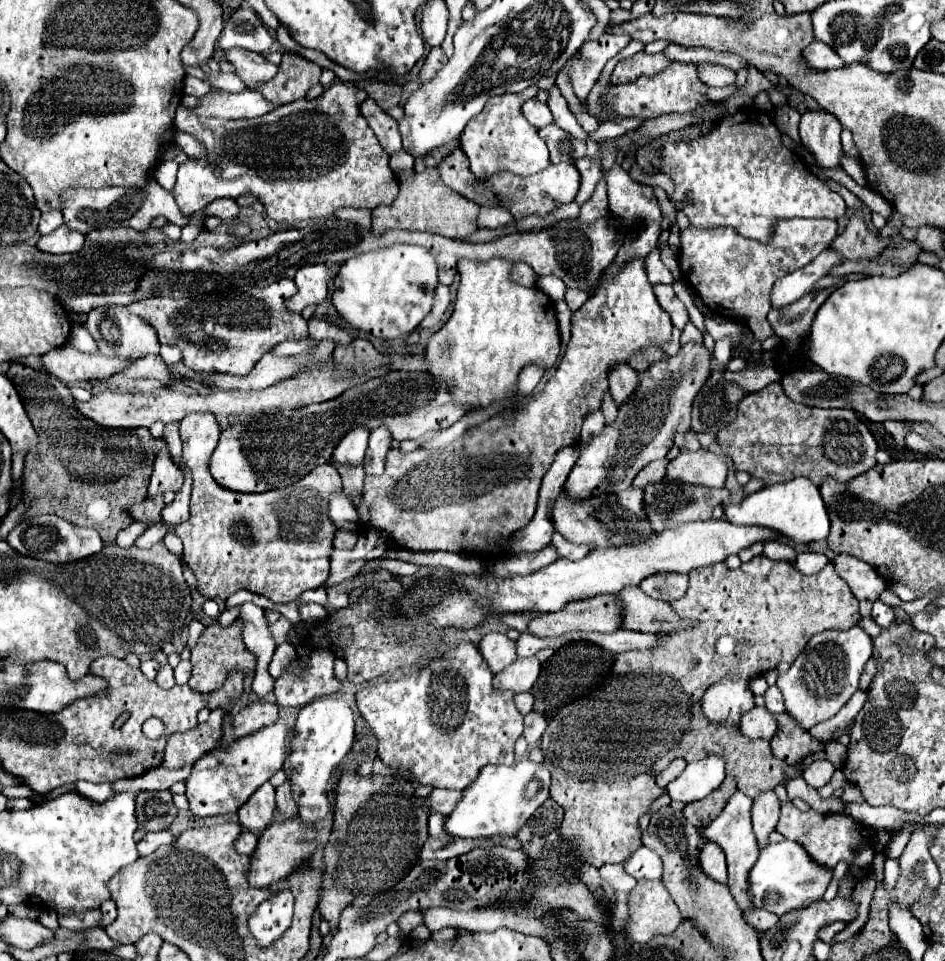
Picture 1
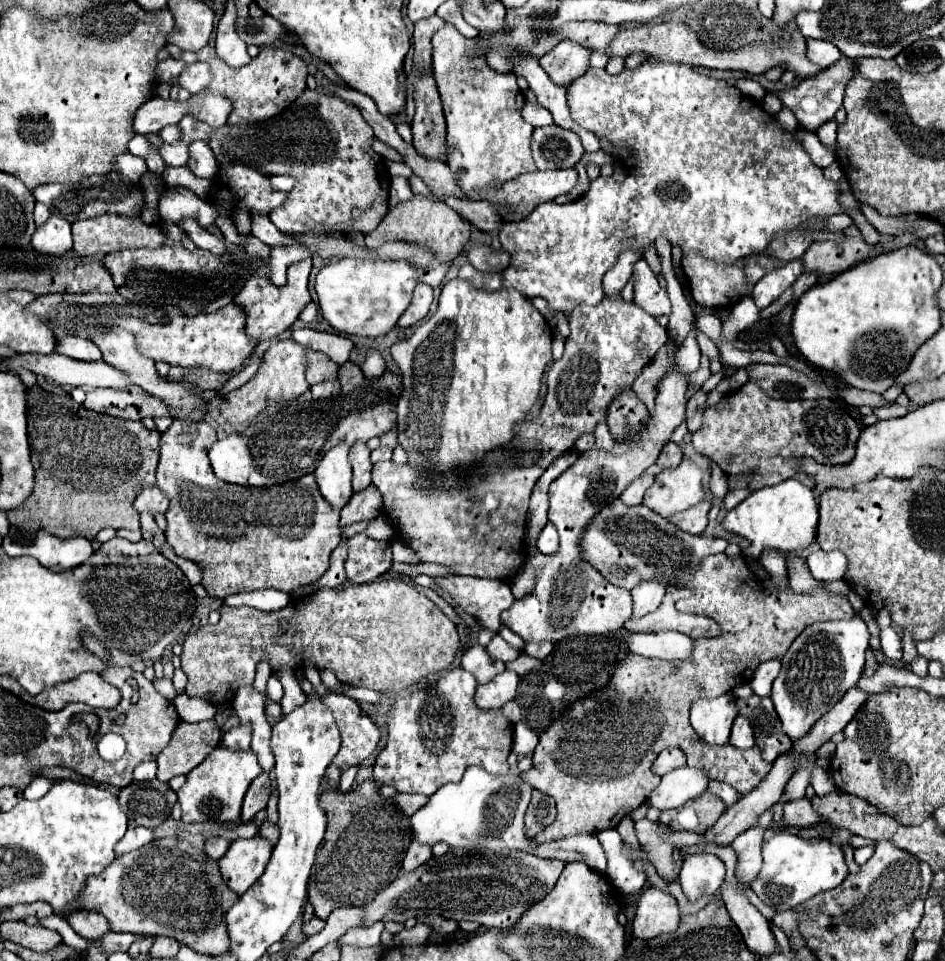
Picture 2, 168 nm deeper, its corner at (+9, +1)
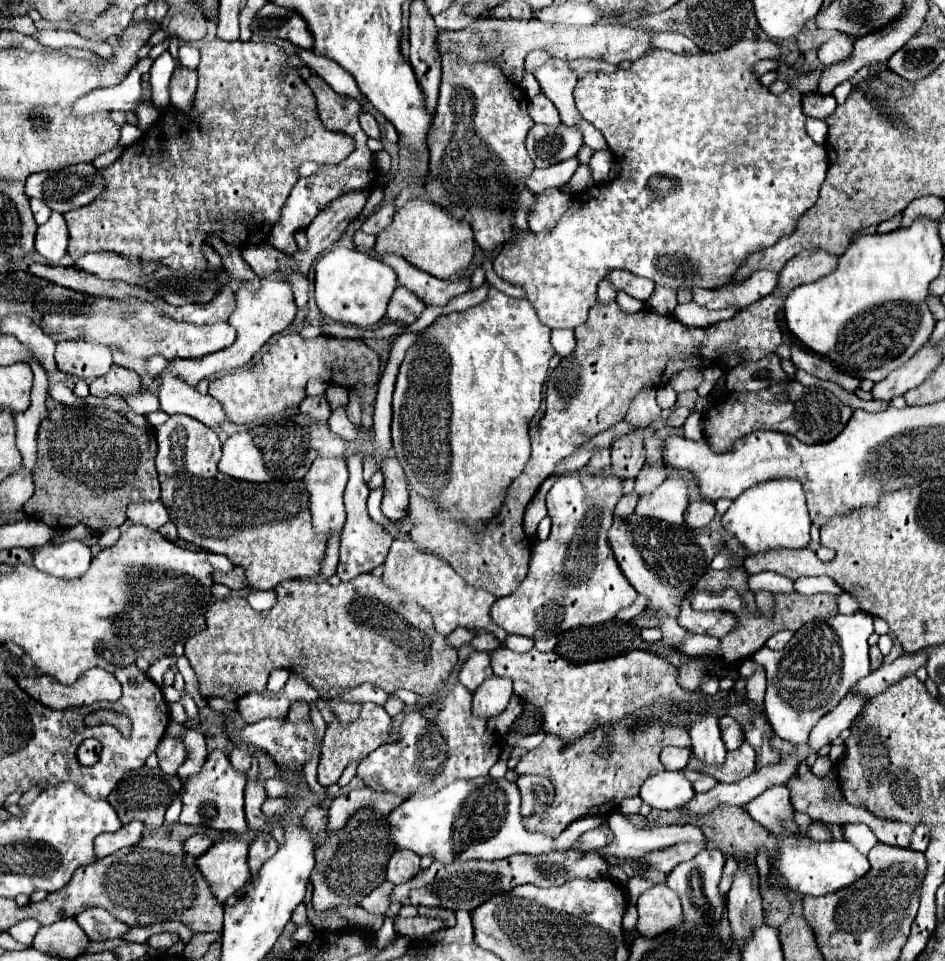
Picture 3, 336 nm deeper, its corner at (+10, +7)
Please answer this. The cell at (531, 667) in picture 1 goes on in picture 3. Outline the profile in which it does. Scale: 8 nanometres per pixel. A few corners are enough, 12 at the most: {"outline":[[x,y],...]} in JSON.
{"outline":[[489,677],[473,693],[473,713],[499,715],[513,697],[509,677]]}

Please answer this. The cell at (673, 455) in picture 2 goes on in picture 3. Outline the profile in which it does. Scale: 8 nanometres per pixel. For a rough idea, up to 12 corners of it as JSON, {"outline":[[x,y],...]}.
{"outline":[[647,437],[635,491],[649,495],[667,475],[663,439]]}

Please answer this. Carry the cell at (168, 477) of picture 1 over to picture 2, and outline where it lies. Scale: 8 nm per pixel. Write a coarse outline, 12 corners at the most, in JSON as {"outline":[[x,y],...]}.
{"outline":[[146,487],[136,497],[134,509],[164,513],[168,499],[158,487]]}

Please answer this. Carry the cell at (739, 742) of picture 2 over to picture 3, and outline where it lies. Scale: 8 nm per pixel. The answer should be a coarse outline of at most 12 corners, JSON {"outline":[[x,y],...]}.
{"outline":[[721,717],[723,741],[729,751],[745,741],[741,725],[733,717]]}

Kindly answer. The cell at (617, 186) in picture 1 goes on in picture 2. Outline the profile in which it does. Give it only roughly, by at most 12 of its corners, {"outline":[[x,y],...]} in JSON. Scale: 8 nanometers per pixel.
{"outline":[[644,61],[568,103],[626,179],[504,223],[550,325],[666,237],[734,265],[842,213],[794,133]]}

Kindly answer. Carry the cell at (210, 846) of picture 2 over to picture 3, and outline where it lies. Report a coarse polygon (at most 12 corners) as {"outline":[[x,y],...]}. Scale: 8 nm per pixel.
{"outline":[[193,835],[183,843],[185,851],[203,855],[213,839],[207,835]]}

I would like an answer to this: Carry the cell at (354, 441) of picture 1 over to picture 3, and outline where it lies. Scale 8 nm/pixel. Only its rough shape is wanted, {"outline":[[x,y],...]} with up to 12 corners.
{"outline":[[319,457],[303,477],[317,535],[345,523],[343,457]]}

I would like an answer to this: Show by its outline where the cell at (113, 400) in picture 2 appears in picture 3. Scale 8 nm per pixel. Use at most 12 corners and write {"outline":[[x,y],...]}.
{"outline":[[113,365],[89,383],[91,395],[137,395],[137,373]]}

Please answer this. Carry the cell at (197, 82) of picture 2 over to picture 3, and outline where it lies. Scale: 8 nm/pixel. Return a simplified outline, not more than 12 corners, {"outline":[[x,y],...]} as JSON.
{"outline":[[189,43],[179,47],[179,63],[197,69],[199,51]]}

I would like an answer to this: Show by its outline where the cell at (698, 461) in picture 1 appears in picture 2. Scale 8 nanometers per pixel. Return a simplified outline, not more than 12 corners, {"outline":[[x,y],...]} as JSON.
{"outline":[[692,461],[656,475],[642,505],[672,517],[704,499]]}

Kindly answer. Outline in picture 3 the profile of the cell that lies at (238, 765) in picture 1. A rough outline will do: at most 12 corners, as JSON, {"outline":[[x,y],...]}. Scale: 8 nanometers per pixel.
{"outline":[[215,749],[183,787],[179,823],[243,833],[247,773]]}

